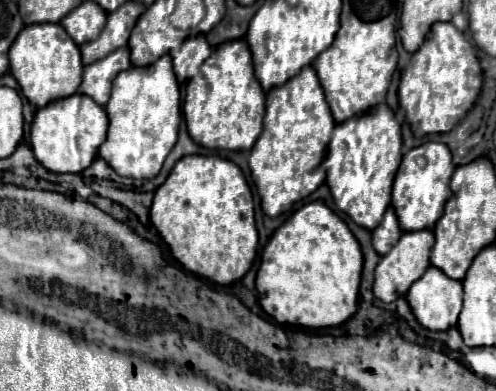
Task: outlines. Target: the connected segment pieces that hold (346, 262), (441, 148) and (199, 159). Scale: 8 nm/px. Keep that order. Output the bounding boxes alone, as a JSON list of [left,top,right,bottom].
[[256,202,363,330],[392,142,454,230],[150,156,258,286]]

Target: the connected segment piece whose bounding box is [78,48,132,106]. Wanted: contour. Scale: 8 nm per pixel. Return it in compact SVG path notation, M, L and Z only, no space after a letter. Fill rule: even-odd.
M118 48L112 54L108 54L106 58L84 66L84 76L82 76L82 84L80 84L78 92L94 98L94 102L98 102L100 106L106 106L106 102L110 98L112 80L116 78L118 72L128 70L130 66L132 66L130 50Z

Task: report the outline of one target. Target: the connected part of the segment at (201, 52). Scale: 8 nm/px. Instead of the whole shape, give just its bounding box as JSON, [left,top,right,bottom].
[170,34,212,82]

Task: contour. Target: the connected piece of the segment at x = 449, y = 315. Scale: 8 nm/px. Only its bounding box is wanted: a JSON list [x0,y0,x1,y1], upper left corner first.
[406,266,462,332]

